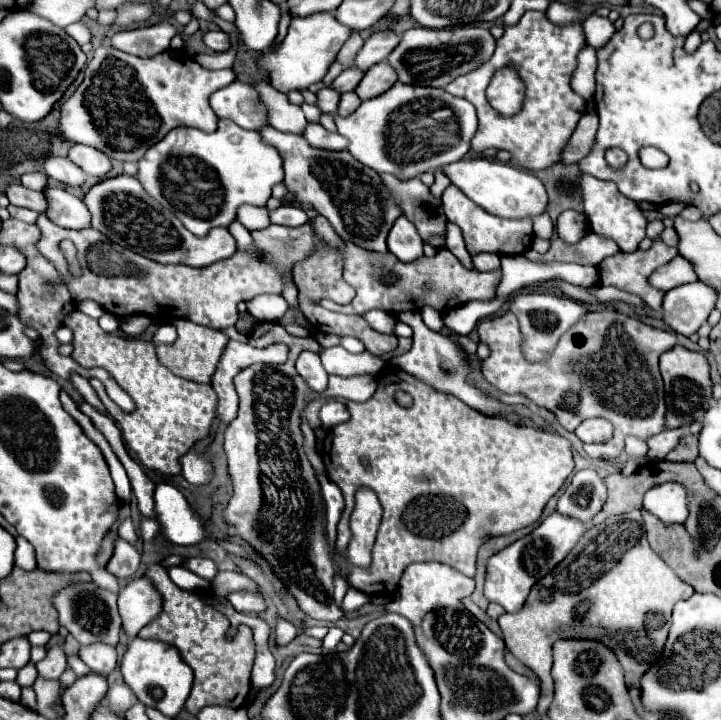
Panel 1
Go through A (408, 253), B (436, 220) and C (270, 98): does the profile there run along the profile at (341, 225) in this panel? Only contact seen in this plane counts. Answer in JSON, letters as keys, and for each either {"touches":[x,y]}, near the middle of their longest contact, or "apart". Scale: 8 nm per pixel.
{"A":{"touches":[389,232]},"B":{"touches":[391,195]},"C":{"touches":[284,131]}}

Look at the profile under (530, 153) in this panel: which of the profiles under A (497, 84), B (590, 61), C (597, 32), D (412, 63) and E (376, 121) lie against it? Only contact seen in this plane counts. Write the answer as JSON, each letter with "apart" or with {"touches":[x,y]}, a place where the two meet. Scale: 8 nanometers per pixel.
{"A":{"touches":[523,92]},"B":{"touches":[572,75]},"C":{"touches":[584,34]},"D":{"touches":[473,68]},"E":{"touches":[474,108]}}

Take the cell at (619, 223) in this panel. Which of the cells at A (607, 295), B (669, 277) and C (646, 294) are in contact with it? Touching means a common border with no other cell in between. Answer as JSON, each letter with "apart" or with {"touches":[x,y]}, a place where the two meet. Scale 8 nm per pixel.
{"A":"apart","B":"apart","C":{"touches":[628,251]}}

